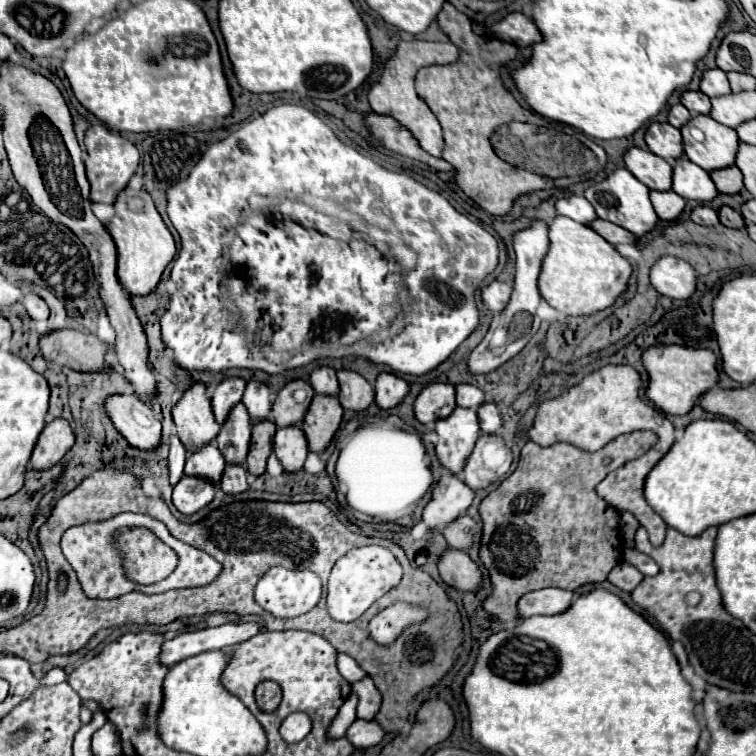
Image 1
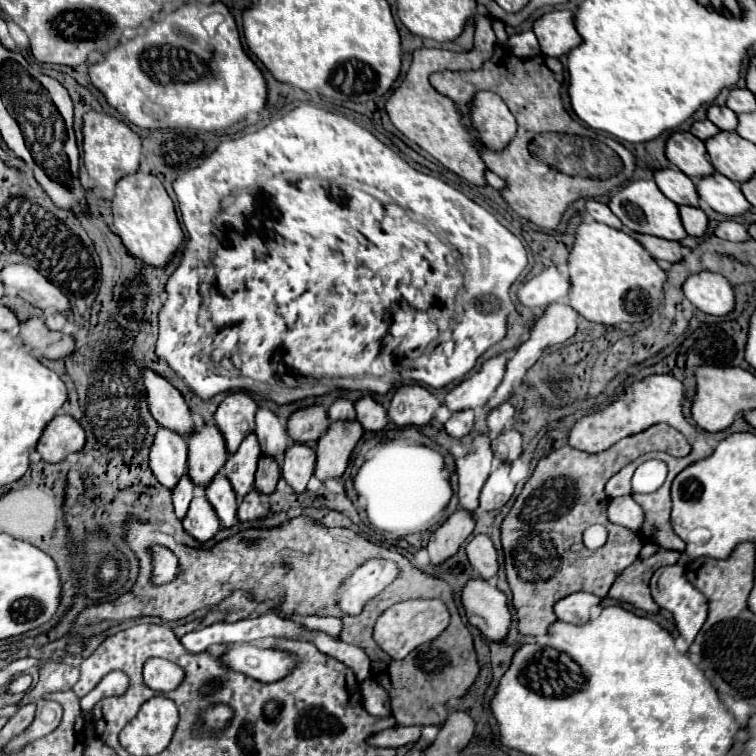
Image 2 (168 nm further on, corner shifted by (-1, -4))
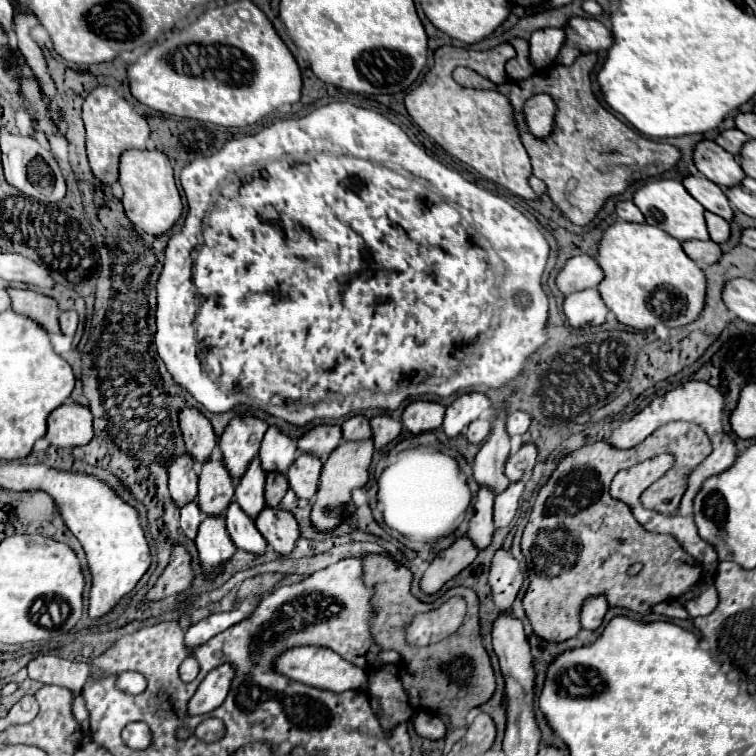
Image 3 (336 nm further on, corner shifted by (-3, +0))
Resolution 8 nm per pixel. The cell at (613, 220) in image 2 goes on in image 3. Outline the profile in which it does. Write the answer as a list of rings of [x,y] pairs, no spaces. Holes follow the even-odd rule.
[[[617,201],[615,203],[615,215],[623,221],[635,221],[635,223],[643,223],[643,213],[639,213],[639,209],[635,209],[635,205],[631,205],[631,201]]]

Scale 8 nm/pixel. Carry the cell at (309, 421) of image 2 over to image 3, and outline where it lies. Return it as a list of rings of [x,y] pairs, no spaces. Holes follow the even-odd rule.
[[[315,425],[297,439],[297,447],[301,453],[329,455],[339,445],[339,439],[341,439],[339,425]]]

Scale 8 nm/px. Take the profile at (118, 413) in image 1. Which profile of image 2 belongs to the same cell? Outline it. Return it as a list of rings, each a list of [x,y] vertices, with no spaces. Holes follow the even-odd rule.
[[[159,427],[155,435],[149,465],[157,481],[167,487],[175,489],[177,481],[187,473],[187,443],[177,433]]]

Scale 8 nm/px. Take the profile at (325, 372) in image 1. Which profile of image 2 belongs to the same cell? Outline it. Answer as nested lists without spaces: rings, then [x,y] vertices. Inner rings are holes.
[[[337,399],[329,409],[329,419],[331,421],[355,421],[357,413],[355,413],[353,403],[347,399]]]

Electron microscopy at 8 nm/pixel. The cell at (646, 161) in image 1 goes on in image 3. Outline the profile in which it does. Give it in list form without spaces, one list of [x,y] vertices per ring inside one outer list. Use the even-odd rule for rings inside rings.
[[[687,175],[681,179],[681,185],[691,193],[691,197],[695,201],[699,201],[707,211],[723,217],[723,219],[731,219],[733,217],[733,209],[727,201],[727,197],[723,195],[723,191],[711,183],[707,177],[699,175],[699,177],[693,177],[693,175]]]

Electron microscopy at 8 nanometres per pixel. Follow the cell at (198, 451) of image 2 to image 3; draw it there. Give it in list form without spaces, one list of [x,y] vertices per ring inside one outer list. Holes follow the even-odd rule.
[[[209,457],[199,473],[197,503],[205,515],[223,515],[227,503],[233,499],[233,479],[223,465],[223,459]]]

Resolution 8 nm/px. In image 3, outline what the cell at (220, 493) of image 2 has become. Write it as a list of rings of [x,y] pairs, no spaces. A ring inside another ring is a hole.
[[[231,501],[227,505],[227,513],[225,513],[225,523],[227,523],[227,531],[233,539],[233,543],[249,553],[255,555],[263,555],[267,541],[263,539],[263,535],[255,529],[253,519],[247,517],[247,513],[243,513],[243,509],[239,509],[239,505],[235,505],[235,501]]]

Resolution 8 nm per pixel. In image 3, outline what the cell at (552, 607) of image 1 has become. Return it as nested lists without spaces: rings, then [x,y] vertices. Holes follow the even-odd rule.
[[[599,593],[599,595],[591,595],[583,601],[581,605],[581,613],[579,613],[579,621],[581,621],[581,627],[583,629],[599,629],[601,623],[603,623],[603,617],[607,613],[607,597],[605,593]]]

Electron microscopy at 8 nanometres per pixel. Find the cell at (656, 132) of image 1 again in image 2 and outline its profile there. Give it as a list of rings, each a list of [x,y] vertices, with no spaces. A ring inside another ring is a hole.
[[[673,133],[667,141],[665,153],[667,159],[691,179],[701,179],[715,173],[713,165],[709,165],[705,143],[691,133]]]

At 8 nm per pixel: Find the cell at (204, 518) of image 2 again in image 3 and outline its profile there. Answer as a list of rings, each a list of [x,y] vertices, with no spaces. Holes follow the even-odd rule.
[[[207,515],[197,531],[195,545],[199,549],[199,559],[209,577],[219,571],[219,563],[229,559],[235,551],[235,545],[225,529],[225,519],[219,515]]]

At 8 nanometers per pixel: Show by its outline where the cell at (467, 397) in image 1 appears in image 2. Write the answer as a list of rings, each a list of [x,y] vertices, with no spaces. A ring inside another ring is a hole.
[[[511,403],[501,405],[501,409],[497,407],[489,415],[489,429],[491,429],[491,433],[497,437],[505,429],[513,429],[513,417],[515,417],[515,407]]]

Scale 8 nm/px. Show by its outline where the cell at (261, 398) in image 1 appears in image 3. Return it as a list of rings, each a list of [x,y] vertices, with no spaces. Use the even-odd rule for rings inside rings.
[[[271,425],[261,441],[261,449],[259,449],[259,459],[263,465],[263,471],[277,471],[287,475],[289,465],[295,461],[297,457],[297,443],[295,439],[287,437],[279,427]]]

